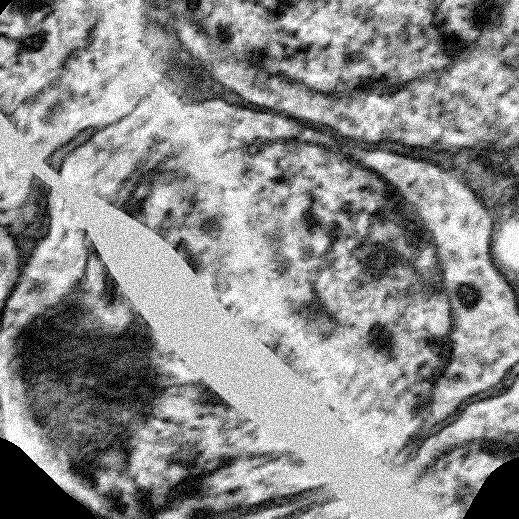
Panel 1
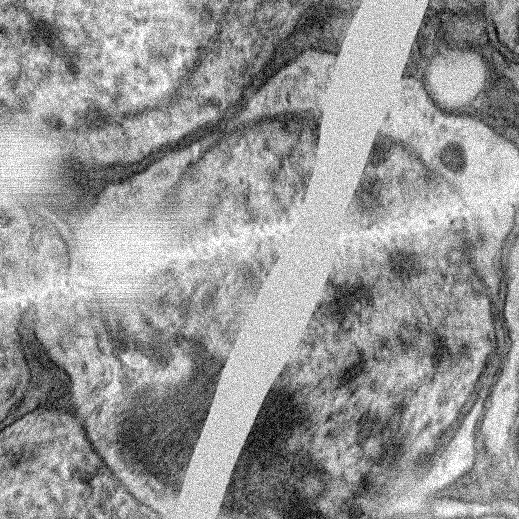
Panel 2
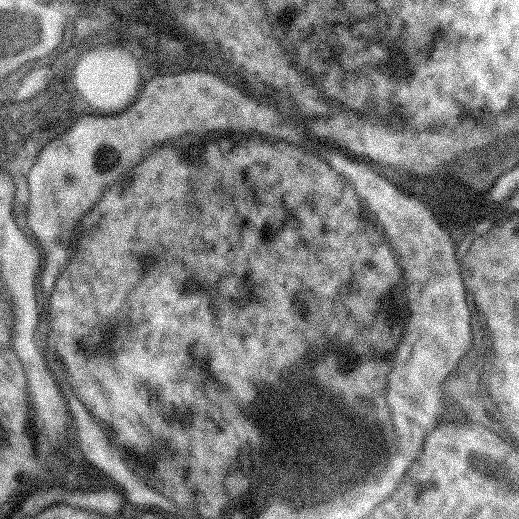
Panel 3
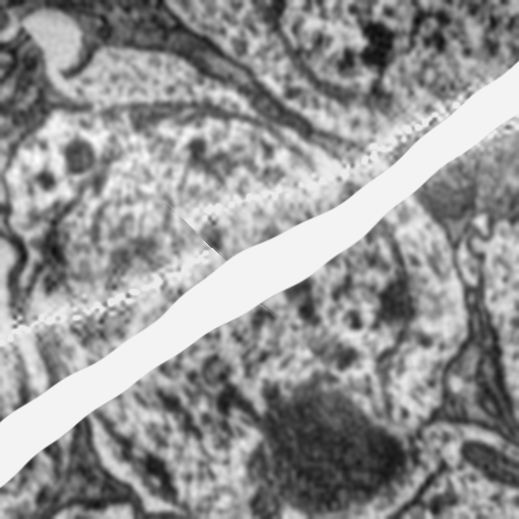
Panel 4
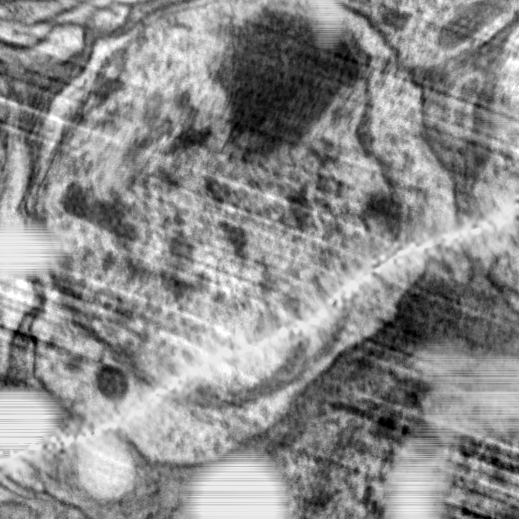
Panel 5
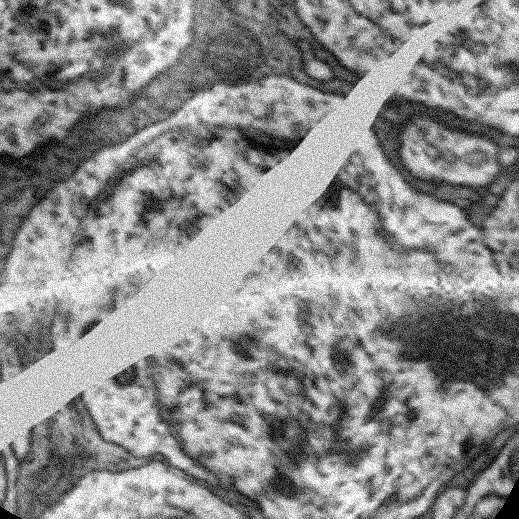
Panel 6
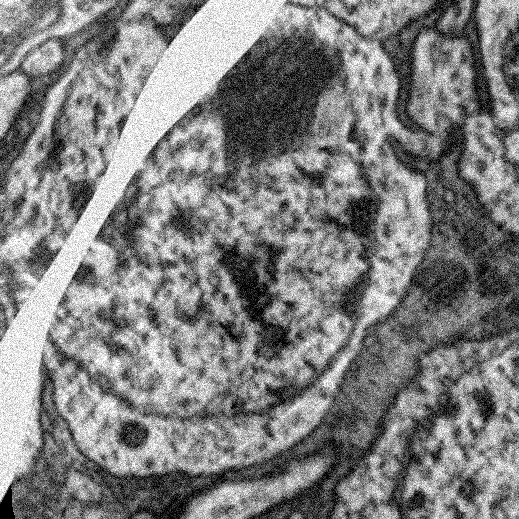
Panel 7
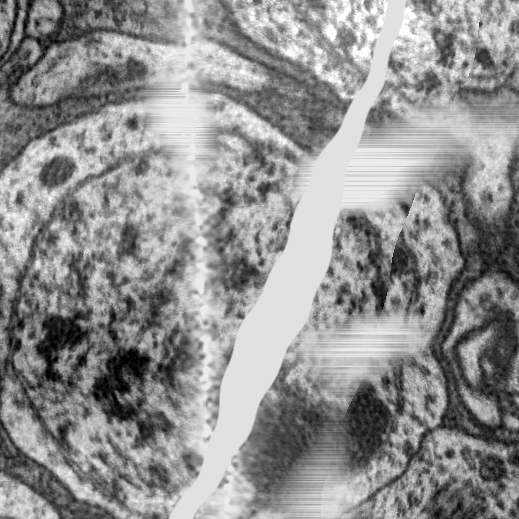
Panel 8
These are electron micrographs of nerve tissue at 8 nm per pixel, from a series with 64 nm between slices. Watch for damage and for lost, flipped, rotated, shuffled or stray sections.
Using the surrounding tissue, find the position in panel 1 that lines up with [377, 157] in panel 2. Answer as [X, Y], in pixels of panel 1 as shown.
[413, 240]

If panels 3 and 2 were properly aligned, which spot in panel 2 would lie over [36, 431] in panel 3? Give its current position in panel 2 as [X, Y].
[517, 438]

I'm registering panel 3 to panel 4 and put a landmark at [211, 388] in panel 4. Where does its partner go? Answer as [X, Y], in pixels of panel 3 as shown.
[194, 375]

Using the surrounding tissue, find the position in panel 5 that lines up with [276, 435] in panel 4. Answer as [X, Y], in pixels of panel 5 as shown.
[238, 96]

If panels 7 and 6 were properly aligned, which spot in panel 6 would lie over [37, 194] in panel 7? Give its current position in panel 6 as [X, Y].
[350, 502]

